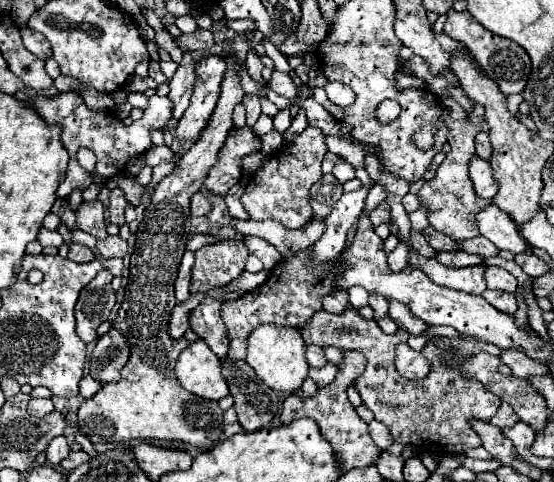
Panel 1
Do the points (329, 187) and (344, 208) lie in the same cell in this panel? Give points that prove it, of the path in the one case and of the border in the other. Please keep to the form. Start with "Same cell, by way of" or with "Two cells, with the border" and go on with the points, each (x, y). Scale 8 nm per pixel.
Two cells, with the border (324, 220), (324, 218), (327, 217), (329, 213), (331, 213), (333, 207), (335, 206), (335, 203), (341, 198), (341, 195), (344, 192)

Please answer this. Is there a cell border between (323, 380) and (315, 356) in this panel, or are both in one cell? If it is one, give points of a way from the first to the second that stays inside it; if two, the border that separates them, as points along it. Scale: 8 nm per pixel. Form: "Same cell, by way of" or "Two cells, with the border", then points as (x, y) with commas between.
Two cells, with the border (310, 368), (321, 368), (325, 365), (328, 365), (328, 362)

